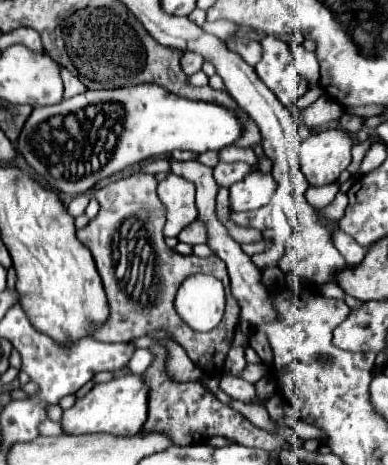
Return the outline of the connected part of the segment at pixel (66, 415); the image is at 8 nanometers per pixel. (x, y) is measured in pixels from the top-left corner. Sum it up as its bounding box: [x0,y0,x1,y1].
[62,374,148,436]

